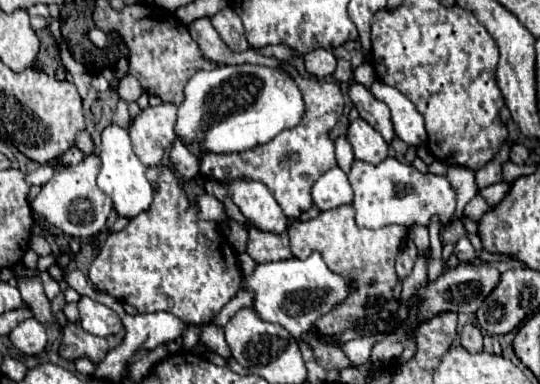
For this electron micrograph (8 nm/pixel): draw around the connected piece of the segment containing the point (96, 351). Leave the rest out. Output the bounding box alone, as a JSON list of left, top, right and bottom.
[59,322,109,364]

